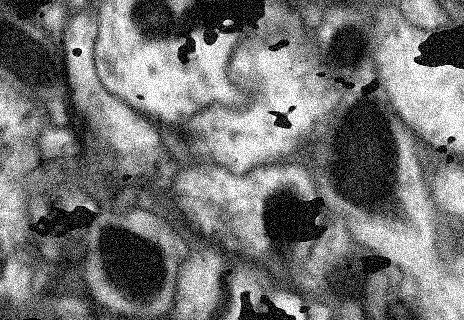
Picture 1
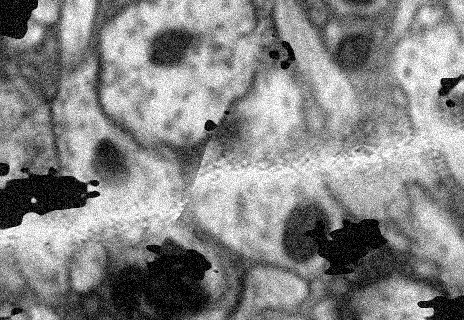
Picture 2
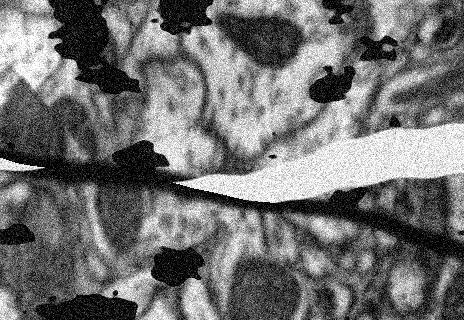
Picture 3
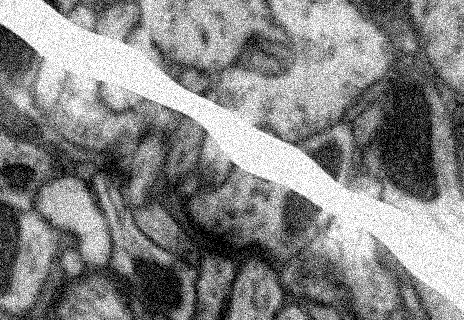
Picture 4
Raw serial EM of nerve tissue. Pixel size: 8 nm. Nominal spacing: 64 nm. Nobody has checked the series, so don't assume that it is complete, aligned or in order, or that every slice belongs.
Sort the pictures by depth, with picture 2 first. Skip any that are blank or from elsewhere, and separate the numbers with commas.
2, 3, 1, 4

